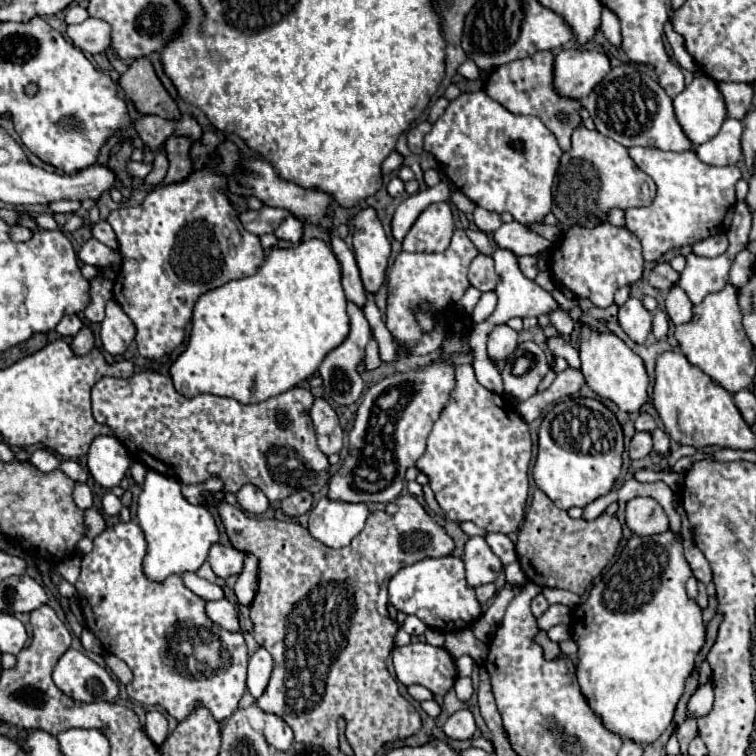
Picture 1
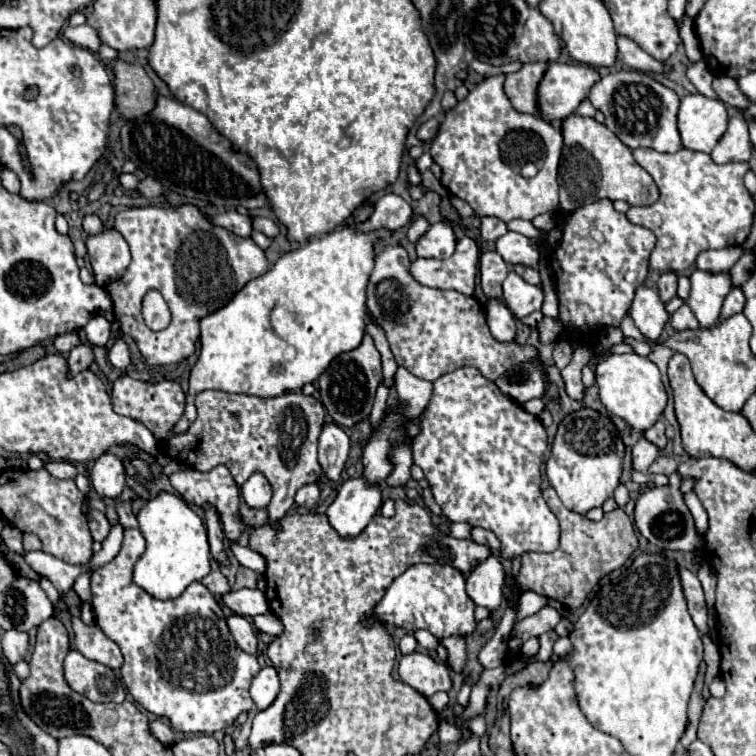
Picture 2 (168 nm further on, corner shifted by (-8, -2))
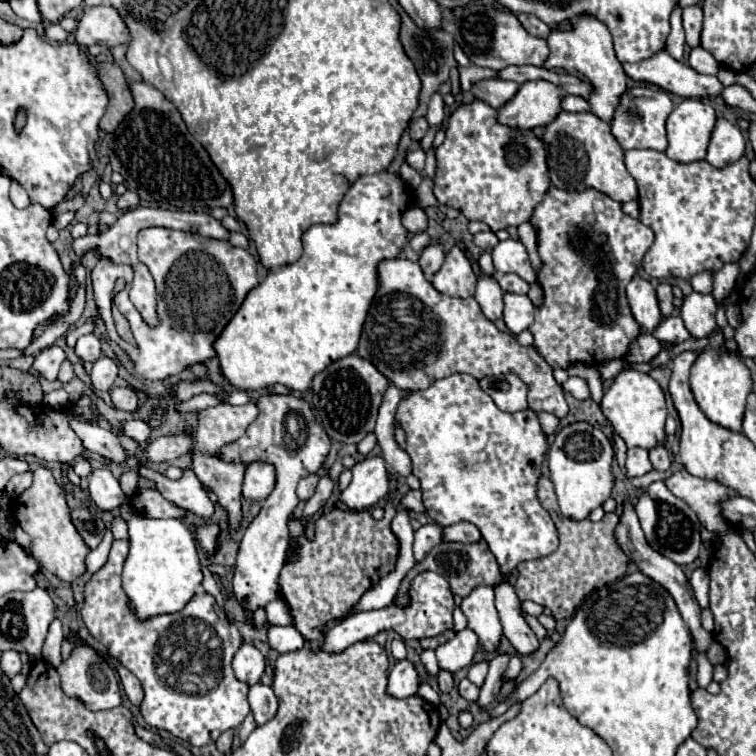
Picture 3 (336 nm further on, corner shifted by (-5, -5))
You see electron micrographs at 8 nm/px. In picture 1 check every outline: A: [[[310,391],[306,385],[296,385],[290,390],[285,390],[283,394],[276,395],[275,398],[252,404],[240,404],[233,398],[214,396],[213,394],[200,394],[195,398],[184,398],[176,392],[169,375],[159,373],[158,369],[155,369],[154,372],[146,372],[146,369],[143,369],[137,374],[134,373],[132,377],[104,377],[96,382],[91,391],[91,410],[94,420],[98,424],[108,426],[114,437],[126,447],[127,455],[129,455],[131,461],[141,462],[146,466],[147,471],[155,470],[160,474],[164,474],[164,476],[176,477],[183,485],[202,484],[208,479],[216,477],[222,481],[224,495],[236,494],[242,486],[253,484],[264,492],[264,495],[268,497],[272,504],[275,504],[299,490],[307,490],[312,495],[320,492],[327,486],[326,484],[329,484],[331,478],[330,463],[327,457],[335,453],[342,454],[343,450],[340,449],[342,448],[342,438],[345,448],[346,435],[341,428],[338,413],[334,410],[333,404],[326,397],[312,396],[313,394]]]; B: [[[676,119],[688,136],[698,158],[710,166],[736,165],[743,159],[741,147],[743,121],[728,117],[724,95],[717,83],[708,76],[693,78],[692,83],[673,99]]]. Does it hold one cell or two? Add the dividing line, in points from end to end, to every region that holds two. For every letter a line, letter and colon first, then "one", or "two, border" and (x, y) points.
A: two, border (314, 397), (308, 413), (314, 428), (317, 446), (326, 457)
B: two, border (727, 116), (717, 132), (694, 149)

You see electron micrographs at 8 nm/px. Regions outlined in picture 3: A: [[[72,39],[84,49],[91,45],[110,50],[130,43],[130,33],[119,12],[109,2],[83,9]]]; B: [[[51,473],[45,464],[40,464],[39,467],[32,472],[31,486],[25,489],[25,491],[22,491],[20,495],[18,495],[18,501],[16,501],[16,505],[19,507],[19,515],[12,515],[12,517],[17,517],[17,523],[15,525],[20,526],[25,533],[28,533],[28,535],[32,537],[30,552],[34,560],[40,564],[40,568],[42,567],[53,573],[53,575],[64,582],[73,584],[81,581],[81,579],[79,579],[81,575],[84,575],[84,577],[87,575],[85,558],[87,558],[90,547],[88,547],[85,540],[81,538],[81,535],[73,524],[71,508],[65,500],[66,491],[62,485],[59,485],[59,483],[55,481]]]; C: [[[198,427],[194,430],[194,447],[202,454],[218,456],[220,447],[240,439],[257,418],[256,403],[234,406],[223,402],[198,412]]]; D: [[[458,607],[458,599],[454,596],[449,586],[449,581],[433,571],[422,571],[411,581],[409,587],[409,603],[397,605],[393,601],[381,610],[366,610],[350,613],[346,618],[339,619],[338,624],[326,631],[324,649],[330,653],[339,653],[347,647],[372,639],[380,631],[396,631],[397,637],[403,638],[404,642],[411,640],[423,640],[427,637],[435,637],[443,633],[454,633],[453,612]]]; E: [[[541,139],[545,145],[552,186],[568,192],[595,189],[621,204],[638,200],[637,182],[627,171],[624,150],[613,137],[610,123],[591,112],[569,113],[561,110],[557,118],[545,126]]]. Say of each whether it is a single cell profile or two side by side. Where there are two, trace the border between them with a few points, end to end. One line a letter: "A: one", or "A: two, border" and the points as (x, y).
A: one
B: one
C: one
D: one
E: one

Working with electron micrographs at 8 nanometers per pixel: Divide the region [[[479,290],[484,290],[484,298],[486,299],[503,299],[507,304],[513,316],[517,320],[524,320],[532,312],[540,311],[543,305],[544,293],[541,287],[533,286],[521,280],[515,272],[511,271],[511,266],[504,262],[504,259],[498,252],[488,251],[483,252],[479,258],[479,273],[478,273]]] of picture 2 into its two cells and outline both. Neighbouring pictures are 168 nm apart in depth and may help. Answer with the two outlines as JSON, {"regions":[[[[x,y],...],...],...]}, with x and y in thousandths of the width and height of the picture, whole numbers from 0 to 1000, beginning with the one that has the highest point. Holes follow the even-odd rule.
{"regions":[[[[639,333],[634,341],[632,378],[640,384],[643,396],[665,396],[667,370],[676,358],[676,352],[667,347],[659,333]]],[[[675,358],[665,374],[665,399],[671,402],[684,423],[693,423],[704,413],[714,411],[720,388],[716,380],[705,378],[689,370],[681,360]]]]}

